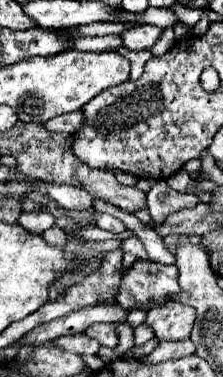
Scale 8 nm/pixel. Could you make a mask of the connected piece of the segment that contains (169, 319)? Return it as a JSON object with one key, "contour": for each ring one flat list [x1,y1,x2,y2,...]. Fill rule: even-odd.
{"contour":[[181,302,153,308,147,316,147,326,153,328,159,340,187,340,195,322,195,310]]}

